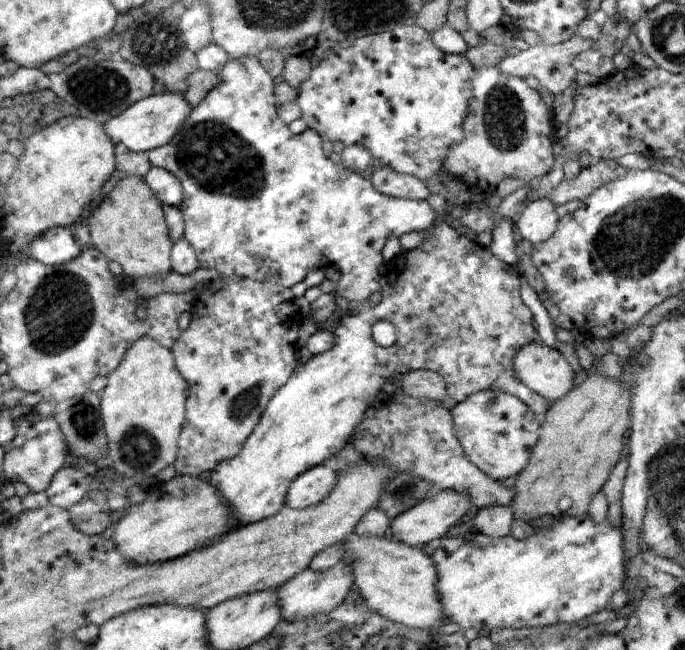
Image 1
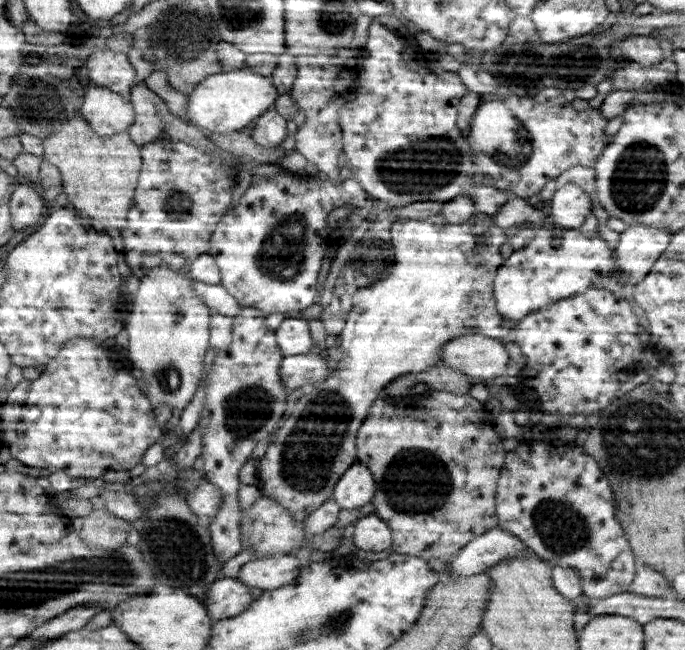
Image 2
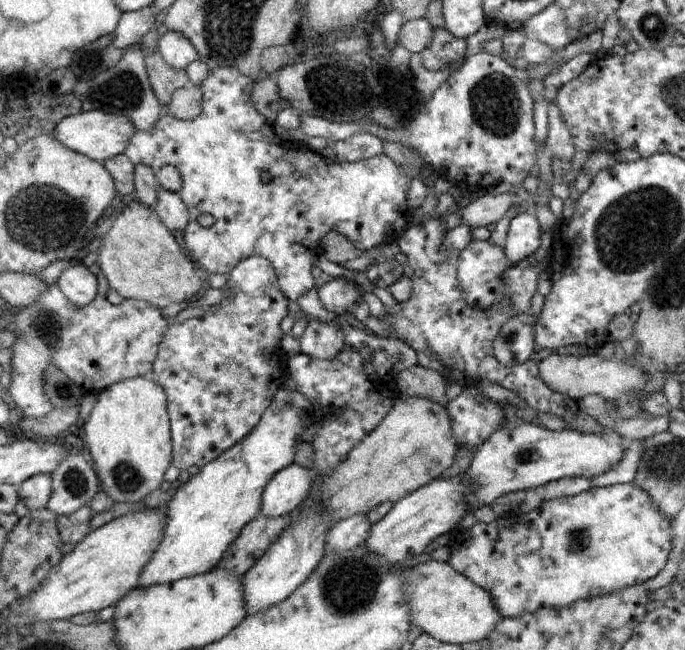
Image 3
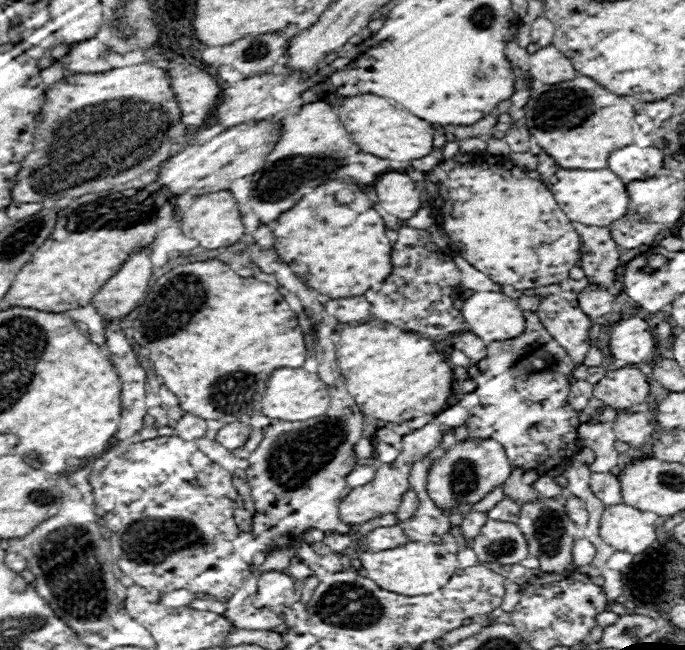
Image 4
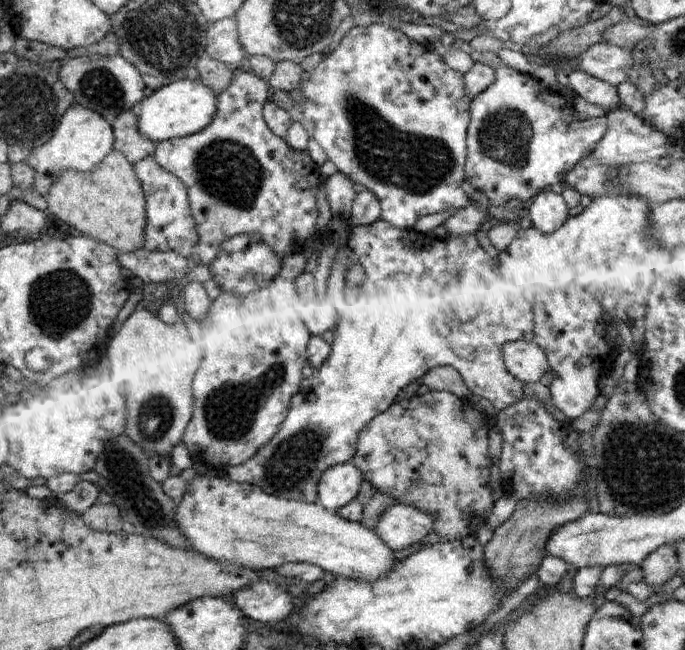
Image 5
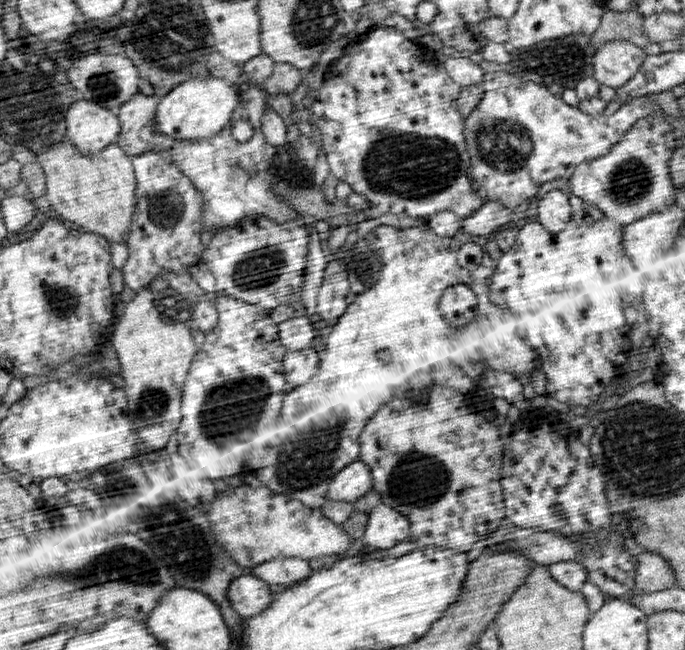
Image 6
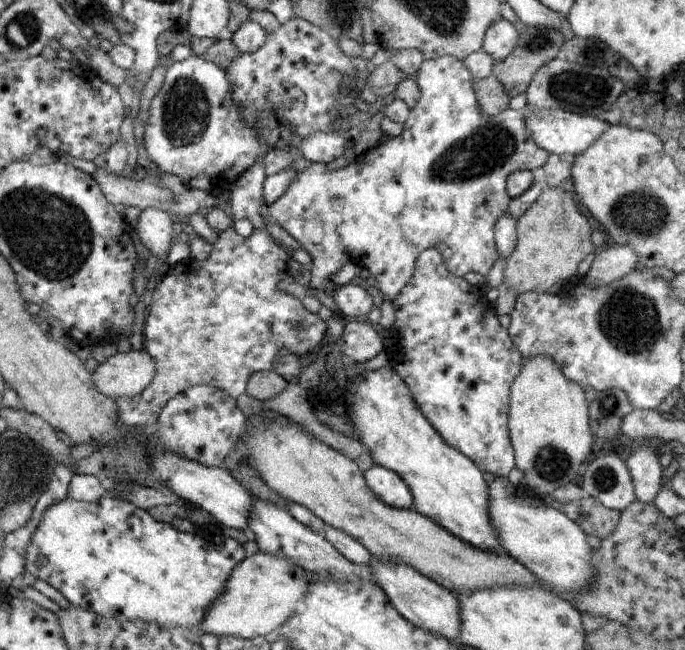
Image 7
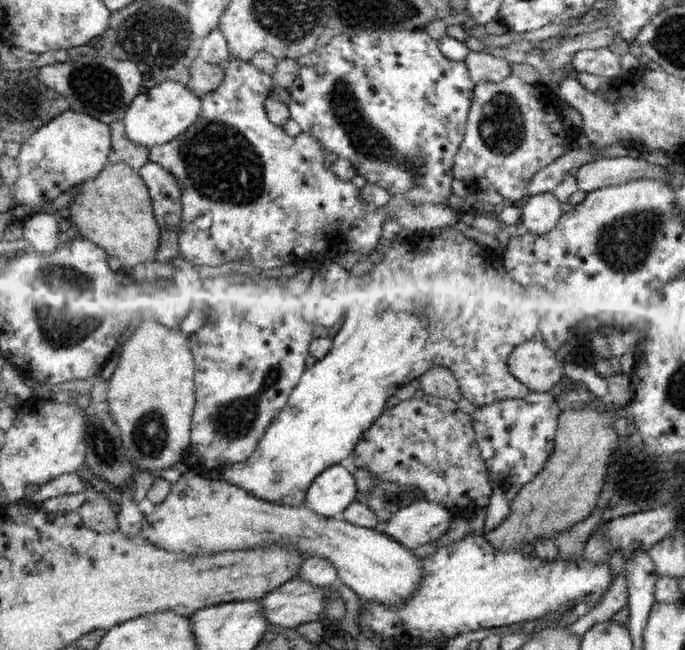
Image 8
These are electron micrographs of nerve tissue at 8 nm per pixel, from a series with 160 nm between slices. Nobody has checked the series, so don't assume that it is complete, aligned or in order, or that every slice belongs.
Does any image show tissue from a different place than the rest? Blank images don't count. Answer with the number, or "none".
4

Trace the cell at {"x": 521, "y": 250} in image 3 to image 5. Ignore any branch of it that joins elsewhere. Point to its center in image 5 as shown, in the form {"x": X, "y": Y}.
{"x": 549, "y": 211}

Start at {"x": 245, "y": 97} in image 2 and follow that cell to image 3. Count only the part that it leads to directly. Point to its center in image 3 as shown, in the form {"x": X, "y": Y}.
{"x": 98, "y": 135}

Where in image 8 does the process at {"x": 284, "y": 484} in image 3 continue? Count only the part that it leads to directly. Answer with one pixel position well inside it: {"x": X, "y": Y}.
{"x": 333, "y": 492}

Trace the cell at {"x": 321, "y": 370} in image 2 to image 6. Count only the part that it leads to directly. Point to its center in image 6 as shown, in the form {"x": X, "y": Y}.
{"x": 301, "y": 366}

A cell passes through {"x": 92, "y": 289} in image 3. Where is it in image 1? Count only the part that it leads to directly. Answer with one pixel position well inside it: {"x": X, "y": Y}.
{"x": 56, "y": 246}

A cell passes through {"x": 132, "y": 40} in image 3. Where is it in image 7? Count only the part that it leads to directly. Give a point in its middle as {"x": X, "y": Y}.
{"x": 523, "y": 3}

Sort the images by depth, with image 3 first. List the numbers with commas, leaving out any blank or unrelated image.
3, 7, 1, 8, 5, 6, 2

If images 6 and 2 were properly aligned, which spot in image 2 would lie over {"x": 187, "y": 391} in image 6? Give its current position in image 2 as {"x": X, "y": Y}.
{"x": 194, "y": 388}

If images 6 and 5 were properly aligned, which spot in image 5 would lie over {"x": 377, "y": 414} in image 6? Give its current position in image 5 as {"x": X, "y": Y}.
{"x": 377, "y": 416}

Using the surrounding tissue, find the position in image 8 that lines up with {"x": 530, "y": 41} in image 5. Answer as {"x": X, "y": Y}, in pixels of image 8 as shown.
{"x": 531, "y": 38}

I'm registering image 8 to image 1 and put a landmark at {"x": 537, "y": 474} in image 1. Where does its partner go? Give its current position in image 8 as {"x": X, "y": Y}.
{"x": 543, "y": 475}

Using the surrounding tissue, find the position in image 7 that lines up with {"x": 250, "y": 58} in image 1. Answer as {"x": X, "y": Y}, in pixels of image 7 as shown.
{"x": 434, "y": 58}

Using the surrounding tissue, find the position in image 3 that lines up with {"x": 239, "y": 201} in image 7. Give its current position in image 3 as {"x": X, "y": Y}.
{"x": 445, "y": 201}

